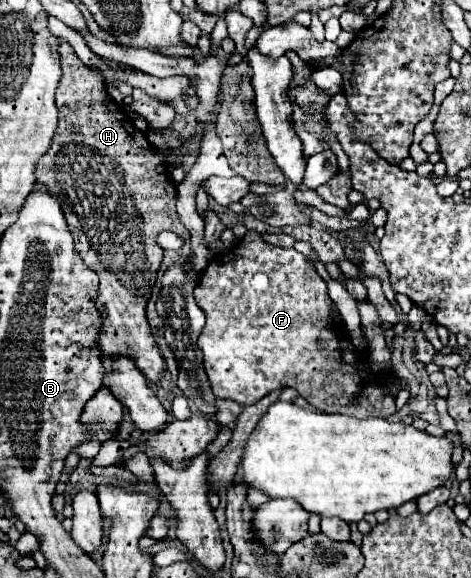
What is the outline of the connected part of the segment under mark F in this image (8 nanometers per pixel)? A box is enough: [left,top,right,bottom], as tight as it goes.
[195,232,407,418]

